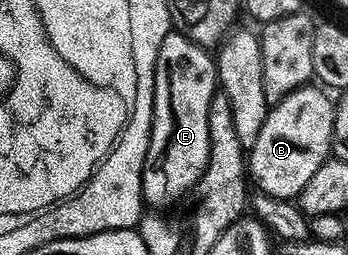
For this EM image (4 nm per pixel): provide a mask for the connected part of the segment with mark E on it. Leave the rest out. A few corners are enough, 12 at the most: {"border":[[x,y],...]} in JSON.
{"border":[[174,30],[156,59],[145,205],[171,209],[212,153],[213,53]]}

